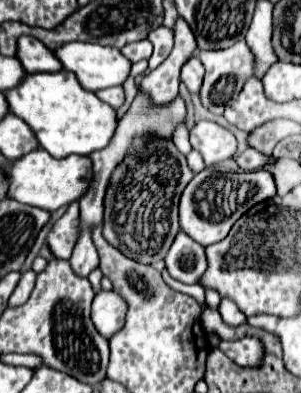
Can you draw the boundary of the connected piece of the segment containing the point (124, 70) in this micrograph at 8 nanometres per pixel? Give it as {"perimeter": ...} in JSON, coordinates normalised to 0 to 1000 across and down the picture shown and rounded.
{"perimeter":[[[216,109],[196,130],[183,130],[183,140],[209,170],[223,181],[249,181],[262,211],[309,237],[409,216],[442,170],[395,125],[329,109]]]}

